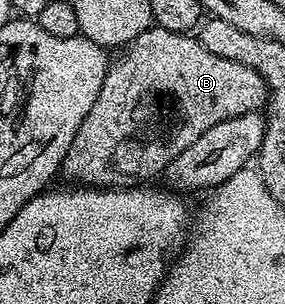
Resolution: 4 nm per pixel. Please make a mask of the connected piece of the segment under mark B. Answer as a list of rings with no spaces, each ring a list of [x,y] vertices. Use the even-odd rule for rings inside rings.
[[[152,27],[141,35],[137,35],[137,39],[126,46],[122,53],[123,58],[116,65],[114,62],[108,68],[105,83],[101,83],[101,95],[97,95],[92,109],[89,110],[89,115],[85,115],[81,127],[77,127],[77,135],[73,135],[73,143],[63,160],[62,176],[67,176],[71,180],[68,182],[74,183],[76,186],[96,189],[130,189],[142,186],[144,183],[150,182],[147,181],[150,177],[155,177],[158,173],[160,176],[166,170],[167,165],[173,163],[173,159],[177,159],[177,155],[181,155],[181,151],[185,151],[185,147],[189,147],[196,139],[201,139],[201,135],[205,135],[205,131],[209,131],[209,127],[217,127],[217,123],[221,123],[225,119],[233,119],[237,115],[260,112],[267,104],[267,84],[265,79],[261,79],[261,75],[257,75],[257,71],[253,71],[253,67],[245,67],[245,63],[237,63],[233,59],[221,59],[221,55],[213,55],[213,51],[205,51],[203,44],[194,36]]]

